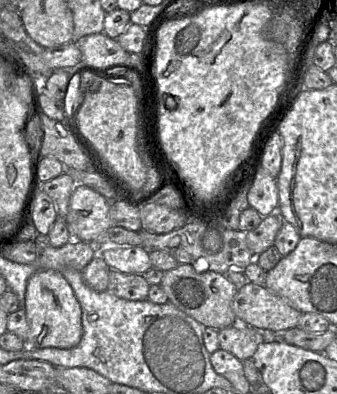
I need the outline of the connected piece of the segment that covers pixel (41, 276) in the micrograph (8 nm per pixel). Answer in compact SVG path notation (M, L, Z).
M40 270L28 280L24 310L29 325L26 348L72 348L82 338L82 310L72 287L57 270Z

